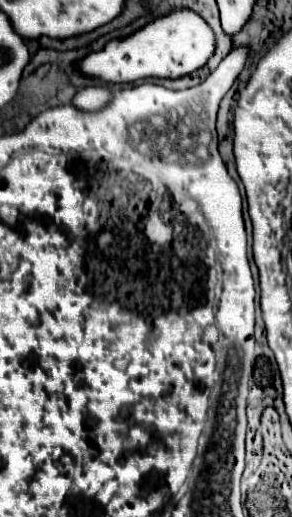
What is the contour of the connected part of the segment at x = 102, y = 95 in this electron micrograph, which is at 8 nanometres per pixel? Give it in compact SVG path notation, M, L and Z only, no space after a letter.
M89 86L89 88L75 94L73 104L77 108L83 108L83 110L97 110L97 108L105 106L105 102L109 102L109 98L111 98L111 94L109 94L107 88Z

